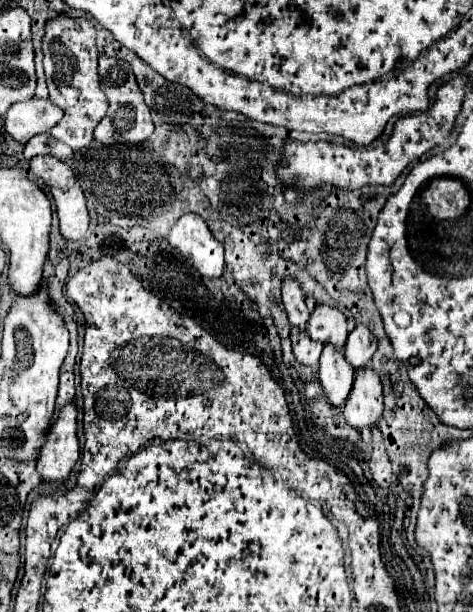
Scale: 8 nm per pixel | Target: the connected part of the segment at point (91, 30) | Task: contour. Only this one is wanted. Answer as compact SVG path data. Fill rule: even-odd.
M57 17L45 27L43 65L47 75L49 99L63 109L63 119L51 129L51 135L73 149L83 149L93 141L93 129L107 113L107 97L101 93L97 75L97 27L89 19Z

